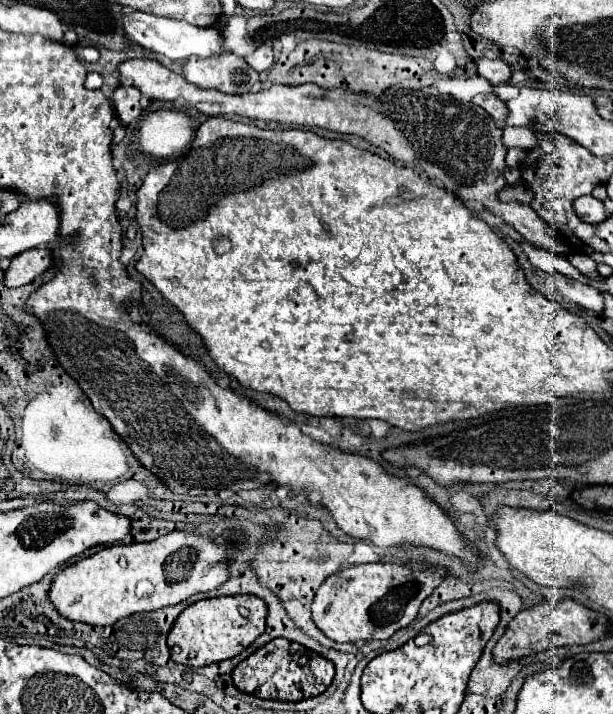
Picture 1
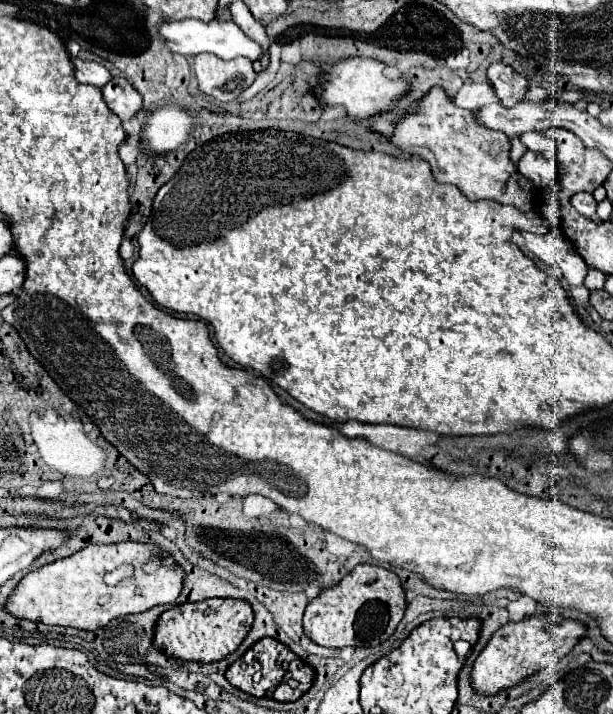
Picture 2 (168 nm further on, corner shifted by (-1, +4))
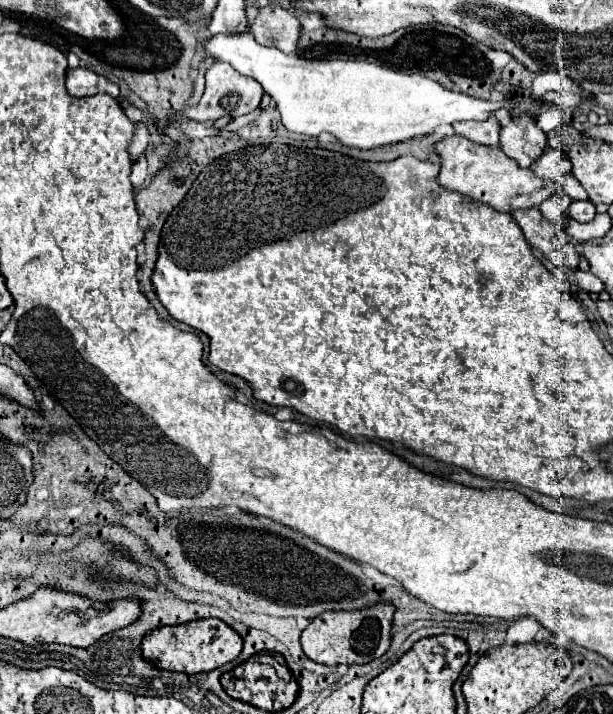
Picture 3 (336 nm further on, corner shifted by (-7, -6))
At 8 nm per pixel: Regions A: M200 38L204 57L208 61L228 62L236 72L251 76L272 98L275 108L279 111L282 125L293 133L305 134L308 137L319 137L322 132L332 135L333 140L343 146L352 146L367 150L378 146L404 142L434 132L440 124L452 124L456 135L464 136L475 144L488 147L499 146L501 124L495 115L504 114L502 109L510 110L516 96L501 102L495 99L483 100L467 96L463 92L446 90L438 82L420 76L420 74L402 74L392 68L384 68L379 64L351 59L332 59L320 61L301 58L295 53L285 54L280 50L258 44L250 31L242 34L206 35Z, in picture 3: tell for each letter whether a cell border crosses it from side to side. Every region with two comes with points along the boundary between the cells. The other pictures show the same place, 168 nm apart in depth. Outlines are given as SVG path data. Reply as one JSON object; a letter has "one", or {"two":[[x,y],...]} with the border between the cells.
{"A":{"two":[[494,114],[491,113],[481,120],[457,120],[451,123]]}}

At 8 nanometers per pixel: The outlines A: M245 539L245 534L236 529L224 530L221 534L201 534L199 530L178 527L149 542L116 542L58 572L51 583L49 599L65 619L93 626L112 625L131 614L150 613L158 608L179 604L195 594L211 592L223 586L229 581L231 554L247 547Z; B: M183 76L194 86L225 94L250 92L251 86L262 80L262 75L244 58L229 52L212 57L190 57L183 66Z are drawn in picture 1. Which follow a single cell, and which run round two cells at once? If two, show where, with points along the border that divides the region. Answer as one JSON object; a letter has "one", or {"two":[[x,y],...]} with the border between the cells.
{"A":"one","B":"one"}

